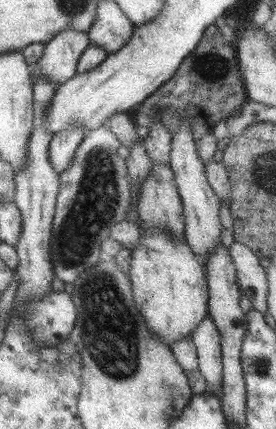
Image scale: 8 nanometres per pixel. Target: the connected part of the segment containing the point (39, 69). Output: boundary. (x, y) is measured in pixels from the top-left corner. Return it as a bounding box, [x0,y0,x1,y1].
[32,30,91,83]

